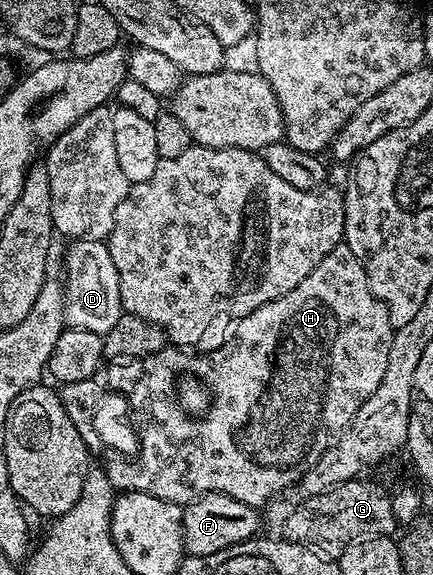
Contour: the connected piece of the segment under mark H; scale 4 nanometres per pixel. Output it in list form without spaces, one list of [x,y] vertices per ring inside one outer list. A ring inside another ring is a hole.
[[[343,243],[336,245],[294,291],[286,291],[278,299],[258,307],[253,313],[248,313],[235,322],[236,330],[232,333],[232,338],[225,345],[220,345],[209,357],[183,357],[183,352],[172,347],[165,347],[162,351],[151,353],[145,357],[118,357],[107,362],[108,365],[108,385],[107,388],[114,393],[120,393],[128,400],[128,411],[131,416],[131,423],[135,426],[136,437],[139,441],[139,452],[135,459],[129,460],[129,465],[107,466],[108,478],[113,490],[125,493],[145,493],[154,495],[158,499],[166,499],[170,503],[183,506],[185,503],[198,499],[207,493],[221,493],[230,495],[242,503],[253,507],[267,506],[268,502],[279,498],[280,494],[291,489],[297,481],[304,479],[304,474],[318,463],[320,456],[328,450],[328,446],[335,442],[336,438],[347,429],[348,424],[354,419],[354,415],[374,395],[382,381],[382,374],[386,371],[386,359],[390,359],[390,343],[394,326],[390,323],[390,315],[386,307],[370,291],[370,283],[366,279],[366,271],[362,263],[358,263],[358,255],[350,251],[350,247]],[[176,373],[193,373],[206,388],[212,392],[212,406],[208,409],[205,417],[200,417],[195,421],[188,417],[188,413],[176,402],[176,385],[172,380]]]

